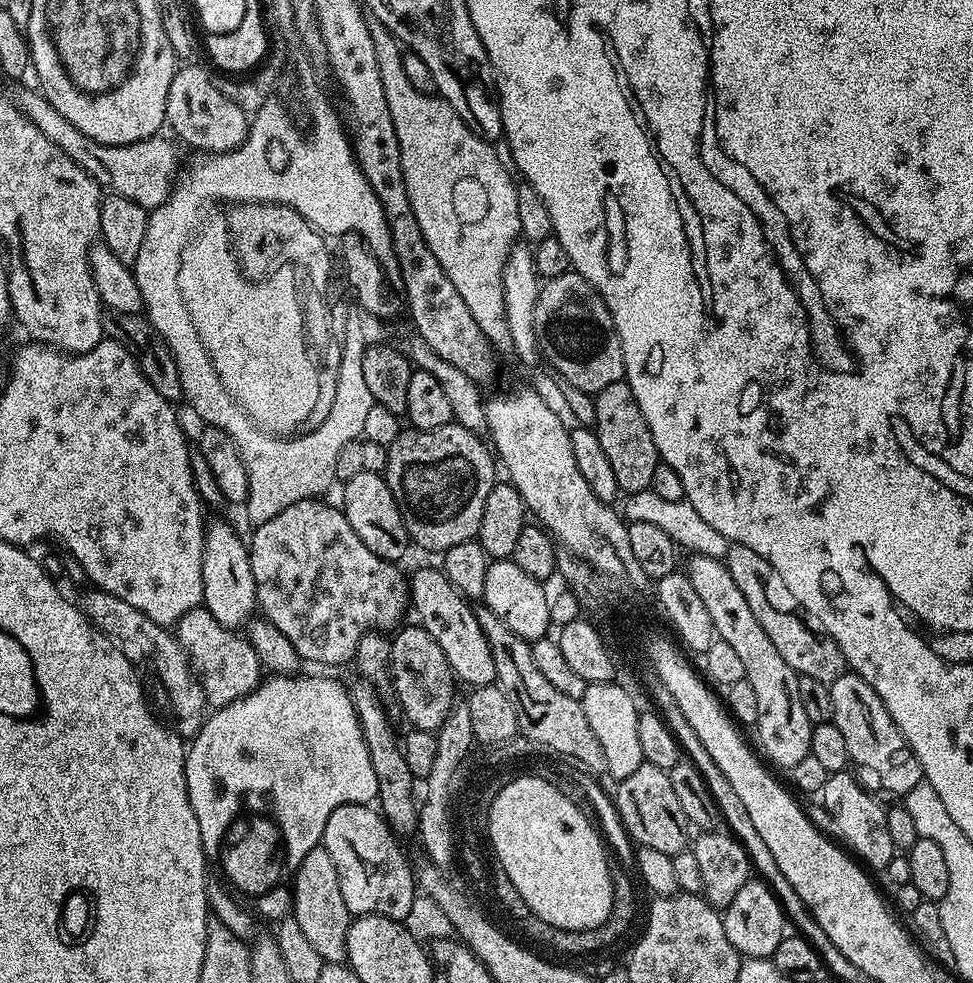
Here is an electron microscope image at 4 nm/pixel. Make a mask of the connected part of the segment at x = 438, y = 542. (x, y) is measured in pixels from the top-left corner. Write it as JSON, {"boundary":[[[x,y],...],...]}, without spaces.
{"boundary":[[[453,422],[438,430],[401,431],[389,447],[386,479],[415,547],[442,554],[458,542],[477,539],[486,494],[498,480],[497,461],[489,445],[480,439],[477,433]]]}

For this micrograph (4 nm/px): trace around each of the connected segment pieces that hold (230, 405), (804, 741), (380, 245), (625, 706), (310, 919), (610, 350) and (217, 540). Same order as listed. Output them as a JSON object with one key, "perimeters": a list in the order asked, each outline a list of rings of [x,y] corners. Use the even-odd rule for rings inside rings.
{"perimeters":[[[[163,208],[162,212],[160,215],[149,215],[146,238],[142,238],[138,258],[130,265],[138,282],[138,291],[142,294],[143,315],[147,316],[154,330],[158,330],[162,342],[166,342],[178,366],[178,378],[182,378],[184,391],[183,399],[188,400],[189,406],[204,419],[203,423],[207,427],[226,430],[226,434],[234,438],[246,466],[246,478],[250,478],[248,501],[242,505],[243,511],[248,511],[249,525],[270,522],[274,514],[282,514],[282,510],[286,510],[286,506],[294,506],[294,502],[325,495],[323,492],[336,480],[334,462],[338,462],[338,453],[342,451],[342,446],[363,437],[369,401],[356,400],[357,377],[353,373],[351,376],[347,370],[341,370],[336,374],[336,393],[330,406],[330,414],[326,414],[326,418],[311,430],[291,438],[281,438],[252,425],[251,417],[242,406],[240,408],[241,403],[224,383],[218,368],[216,372],[212,365],[212,360],[208,357],[209,349],[202,343],[196,327],[192,325],[192,319],[178,290],[180,268],[172,268],[172,232],[176,232],[176,216],[180,216],[184,208]]],[[[693,555],[690,560],[686,575],[694,585],[698,598],[702,598],[702,603],[706,605],[713,633],[722,642],[730,642],[730,647],[742,658],[742,666],[746,666],[746,678],[750,686],[754,686],[754,694],[758,698],[758,722],[754,725],[754,732],[760,739],[759,751],[773,765],[776,763],[778,767],[790,770],[802,762],[802,758],[810,755],[813,725],[810,718],[806,718],[802,697],[798,694],[796,671],[786,666],[782,654],[778,654],[774,642],[770,642],[766,630],[762,630],[758,618],[754,618],[746,597],[742,590],[738,590],[734,578],[730,578],[730,570],[724,565],[723,559]]],[[[310,73],[303,74],[300,88],[304,91],[304,100],[308,103],[308,116],[312,119],[312,129],[309,130],[308,136],[300,133],[300,128],[292,121],[291,114],[279,104],[279,99],[273,98],[267,100],[251,117],[248,133],[240,148],[229,152],[193,155],[186,166],[194,166],[195,162],[196,182],[200,182],[202,188],[228,190],[228,199],[232,196],[260,196],[267,202],[272,196],[292,196],[292,211],[304,217],[306,223],[312,225],[317,233],[325,232],[328,236],[340,236],[343,232],[357,232],[362,239],[368,240],[367,247],[374,250],[389,281],[399,281],[400,267],[392,249],[392,235],[388,229],[386,214],[382,210],[382,202],[377,198],[370,182],[366,182],[366,178],[360,172],[360,166],[356,162],[341,119],[339,122],[334,113],[328,112],[328,100],[320,93],[320,88]]],[[[598,682],[589,684],[586,694],[580,699],[582,710],[586,712],[586,719],[590,722],[590,729],[594,730],[596,737],[605,754],[605,766],[607,775],[612,775],[616,782],[622,781],[638,766],[642,766],[642,743],[639,737],[639,720],[641,709],[636,709],[636,700],[617,682]]],[[[317,846],[302,858],[292,882],[292,910],[290,915],[297,920],[299,929],[325,964],[343,965],[348,959],[346,934],[352,925],[353,915],[346,910],[342,899],[342,886],[338,886],[338,870],[330,850]]],[[[569,270],[553,280],[543,281],[537,294],[536,345],[543,359],[552,363],[551,371],[565,378],[580,392],[595,394],[610,382],[625,379],[624,355],[614,318],[606,302],[578,273]]],[[[216,520],[207,525],[204,530],[204,545],[202,546],[202,601],[222,626],[240,630],[253,619],[257,611],[256,583],[254,570],[250,566],[250,548],[244,540],[224,520]]]]}

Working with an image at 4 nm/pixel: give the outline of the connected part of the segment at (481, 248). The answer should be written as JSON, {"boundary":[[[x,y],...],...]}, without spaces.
{"boundary":[[[373,23],[376,30],[374,50],[378,54],[378,70],[382,76],[382,86],[386,90],[386,102],[390,106],[390,118],[394,118],[394,130],[398,130],[398,146],[402,174],[406,182],[406,194],[426,238],[426,246],[434,250],[434,258],[442,262],[442,270],[454,282],[454,290],[462,294],[462,302],[470,306],[474,322],[486,334],[486,338],[497,350],[512,348],[510,328],[507,325],[506,302],[503,300],[503,270],[513,245],[520,236],[518,222],[517,181],[512,180],[513,173],[504,169],[493,145],[482,137],[476,136],[466,122],[454,109],[441,100],[439,95],[419,92],[410,86],[406,70],[400,65],[402,48],[391,32],[383,24]]]}

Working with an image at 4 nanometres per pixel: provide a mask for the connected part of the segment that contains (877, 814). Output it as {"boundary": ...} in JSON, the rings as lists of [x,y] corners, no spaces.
{"boundary":[[[845,770],[829,775],[822,793],[824,808],[832,815],[832,820],[836,823],[841,838],[845,840],[843,843],[869,869],[882,870],[890,862],[890,858],[898,852],[898,849],[890,842],[890,829],[886,827],[886,808],[885,805],[880,805],[850,773],[851,771]]]}

